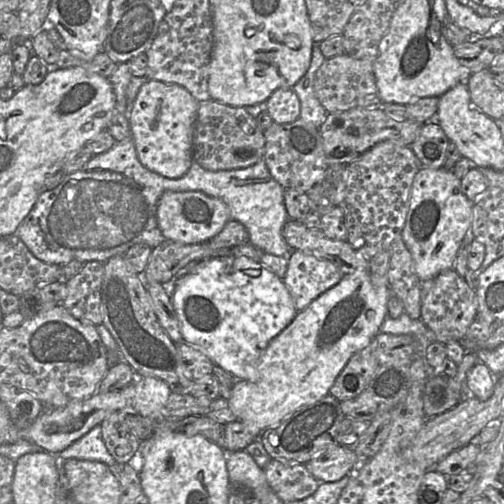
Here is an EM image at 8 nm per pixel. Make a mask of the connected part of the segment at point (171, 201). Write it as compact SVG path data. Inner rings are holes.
M166 191L157 205L157 222L163 236L166 240L182 244L207 242L219 234L230 220L228 206L222 200L201 191Z

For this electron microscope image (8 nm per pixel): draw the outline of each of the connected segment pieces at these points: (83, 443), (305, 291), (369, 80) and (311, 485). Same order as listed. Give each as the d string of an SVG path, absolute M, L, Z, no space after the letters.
M101 424L94 426L89 432L74 441L66 449L59 452L59 460L78 459L98 461L107 465L118 477L124 465L118 464L108 452L102 438Z
M295 250L290 253L282 281L299 312L339 283L343 276L339 268L329 260Z
M345 53L325 59L315 74L313 88L317 99L328 114L356 107L379 107L382 102L378 94L373 62L369 59L357 59Z
M271 459L263 470L269 487L284 503L309 497L320 483L305 464L299 462Z

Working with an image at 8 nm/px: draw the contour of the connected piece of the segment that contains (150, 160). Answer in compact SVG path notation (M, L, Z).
M148 80L138 90L128 122L140 163L163 177L183 177L193 162L193 134L199 102L183 87Z

